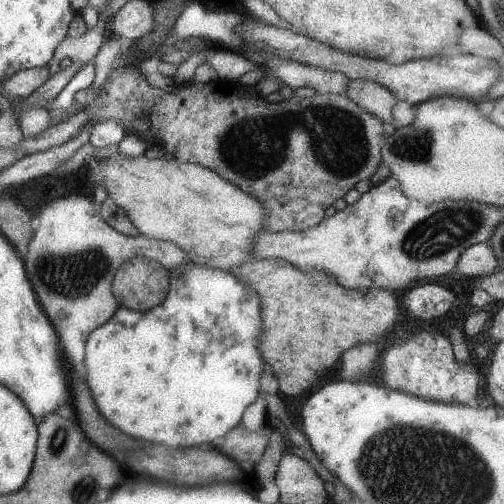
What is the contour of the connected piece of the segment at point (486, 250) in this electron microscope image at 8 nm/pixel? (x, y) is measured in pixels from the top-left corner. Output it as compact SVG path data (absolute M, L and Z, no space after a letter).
M488 242L474 244L468 248L458 260L455 275L478 278L490 274L500 268L497 254Z

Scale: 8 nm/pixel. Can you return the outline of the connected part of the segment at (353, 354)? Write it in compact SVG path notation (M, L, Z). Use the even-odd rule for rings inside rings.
M362 343L348 349L343 353L341 379L360 381L378 366L379 354L375 344Z

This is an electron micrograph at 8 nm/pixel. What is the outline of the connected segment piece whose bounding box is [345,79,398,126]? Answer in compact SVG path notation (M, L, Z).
M376 80L350 81L348 91L345 93L352 101L355 101L367 113L378 117L384 124L392 124L394 116L393 109L397 104L397 97Z

